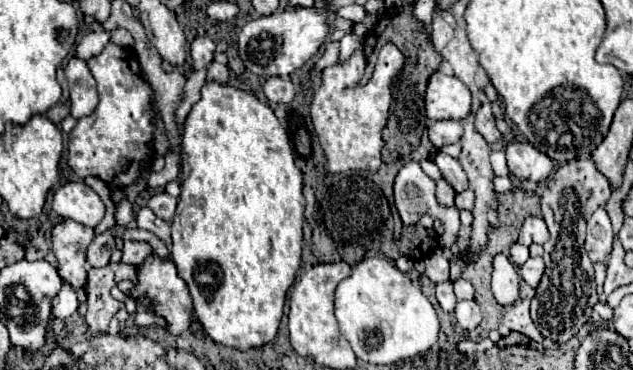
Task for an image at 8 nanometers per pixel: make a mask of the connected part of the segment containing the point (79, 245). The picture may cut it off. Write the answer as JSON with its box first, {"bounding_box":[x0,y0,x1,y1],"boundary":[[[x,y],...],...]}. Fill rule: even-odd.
{"bounding_box":[51,219,93,293],"boundary":[[[65,219],[51,231],[51,247],[59,261],[59,275],[71,283],[79,293],[87,283],[85,251],[93,241],[93,229],[77,221]]]}

